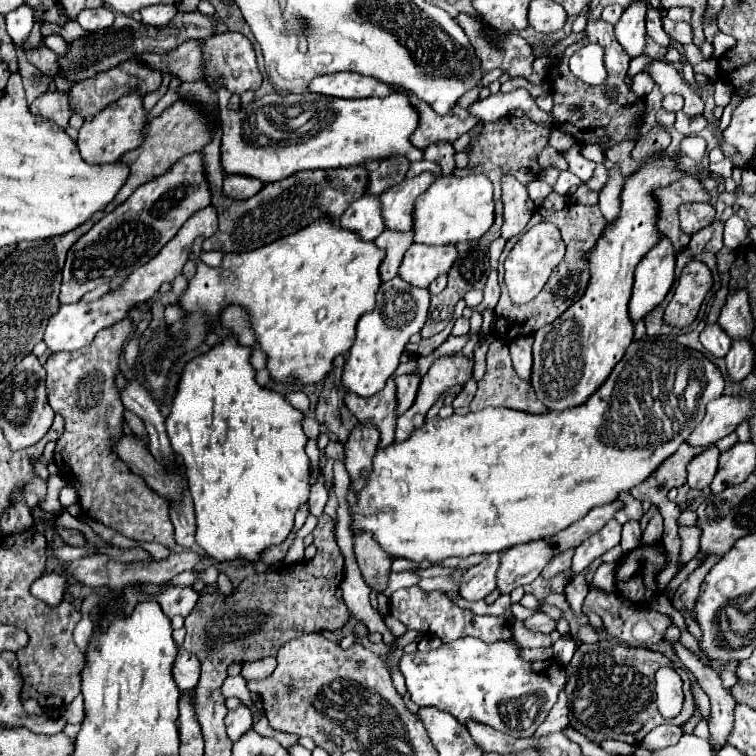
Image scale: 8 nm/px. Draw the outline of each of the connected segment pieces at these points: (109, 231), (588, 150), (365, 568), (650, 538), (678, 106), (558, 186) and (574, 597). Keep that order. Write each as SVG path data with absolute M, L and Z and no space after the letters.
M190 152L172 164L166 174L138 186L126 202L108 212L76 244L70 246L64 264L60 302L78 302L96 286L108 284L108 280L124 280L130 276L134 268L150 262L196 210L206 208L210 202L212 196L202 152Z
M589 143L582 146L581 154L592 162L602 162L602 149L598 143Z
M370 532L354 534L354 552L366 584L376 588L376 592L382 592L386 586L388 570L390 570L390 560L386 552L382 552L382 548L376 544Z
M656 513L648 522L641 540L644 544L655 544L662 539L664 519L660 513Z
M666 94L662 100L662 108L670 110L670 112L678 112L678 110L682 110L682 106L684 106L684 100L678 94Z
M566 170L560 172L559 178L552 186L552 189L554 192L560 195L566 195L567 188L570 188L572 186L580 186L581 184L582 182L578 177L576 177L572 173L569 173L569 171Z
M584 569L579 575L575 576L565 587L565 595L574 614L579 614L582 604L586 597L589 587L586 582L586 575L589 569Z

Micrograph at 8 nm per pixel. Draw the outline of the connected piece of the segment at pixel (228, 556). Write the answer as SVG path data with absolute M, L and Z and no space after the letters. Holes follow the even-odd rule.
M230 334L230 336L222 338L220 344L212 346L210 352L192 358L182 368L182 374L180 374L180 380L178 380L178 386L176 386L172 404L170 404L170 414L166 416L166 432L168 432L168 438L170 438L170 444L172 444L174 454L184 464L188 488L194 503L197 524L196 543L208 556L216 558L218 562L234 560L234 558L246 558L248 562L252 562L252 560L258 560L258 554L264 548L268 548L272 544L280 544L290 534L292 524L294 524L294 514L296 514L296 510L302 504L308 502L308 492L310 492L310 458L304 452L304 446L306 446L308 438L306 438L306 434L302 430L304 414L300 410L292 408L278 392L270 392L268 388L262 388L256 382L256 370L250 366L250 352L252 350L248 346L242 346L238 342L238 338L234 334ZM224 492L228 492L228 500L222 500Z

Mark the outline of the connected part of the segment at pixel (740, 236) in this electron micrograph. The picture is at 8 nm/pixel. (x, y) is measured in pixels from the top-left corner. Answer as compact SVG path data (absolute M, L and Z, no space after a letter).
M734 214L725 222L724 246L732 250L737 249L746 239L748 231L745 222Z

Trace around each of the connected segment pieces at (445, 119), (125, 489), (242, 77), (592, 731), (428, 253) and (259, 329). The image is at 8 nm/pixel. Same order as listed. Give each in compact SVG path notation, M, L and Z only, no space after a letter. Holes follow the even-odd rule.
M408 92L408 96L412 98L412 104L416 106L416 110L420 112L420 126L410 136L412 144L420 150L424 150L426 146L430 146L434 142L450 142L452 144L456 138L460 138L464 132L468 132L476 124L476 116L470 116L470 112L460 106L456 106L446 116L438 116L430 108L430 104L418 100L412 92Z
M120 320L104 328L84 348L50 354L46 370L46 394L52 410L64 416L64 434L56 440L54 464L60 476L78 490L82 514L132 540L158 542L174 548L174 526L170 522L170 502L158 496L140 476L136 476L114 452L116 440L124 434L124 404L114 388L118 356L124 340L132 334L132 322Z
M222 32L214 34L204 40L204 58L206 58L206 82L216 88L218 82L224 82L224 86L230 92L246 92L246 90L258 90L262 84L262 74L256 66L256 54L250 44L250 40L240 32Z
M602 640L596 644L580 644L574 658L566 666L568 684L566 696L570 700L570 726L584 734L594 744L602 744L608 738L624 740L630 744L640 744L642 738L658 724L678 724L682 726L696 710L690 692L690 676L684 668L670 662L664 654L648 648L628 648L612 640ZM660 666L672 666L684 680L684 706L676 718L664 718L656 708L654 692L654 672ZM632 722L642 724L634 734L626 734L624 728Z
M412 244L402 260L398 276L412 286L428 288L438 276L450 272L456 256L456 246Z
M326 216L314 224L308 224L300 232L294 232L292 236L276 240L274 244L266 244L250 252L226 254L222 266L218 268L210 268L204 262L198 262L196 276L188 282L188 290L180 298L180 306L188 312L188 316L164 328L146 344L146 348L140 352L140 374L148 378L154 396L160 396L162 388L166 386L166 374L172 360L184 352L194 350L204 340L204 332L210 330L214 316L220 314L224 306L242 304L250 312L250 322L262 350L268 354L266 368L270 370L272 378L286 384L300 380L304 386L322 382L326 372L330 372L332 360L336 356L346 356L350 350L358 318L376 306L376 294L382 284L382 280L378 280L378 264L382 264L382 252L374 248L374 242L358 240L354 232L338 228L338 224L334 224L334 220L326 220Z

